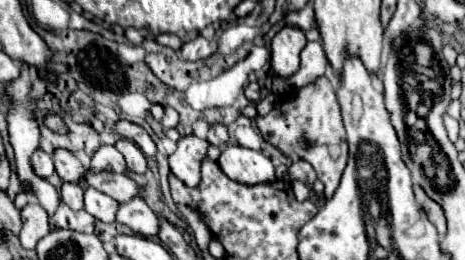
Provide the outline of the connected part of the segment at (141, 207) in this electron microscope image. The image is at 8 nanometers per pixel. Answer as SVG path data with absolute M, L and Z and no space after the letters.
M133 198L131 202L121 204L119 212L117 212L117 222L129 226L135 234L141 234L147 238L157 236L157 232L161 228L159 218L141 198Z

